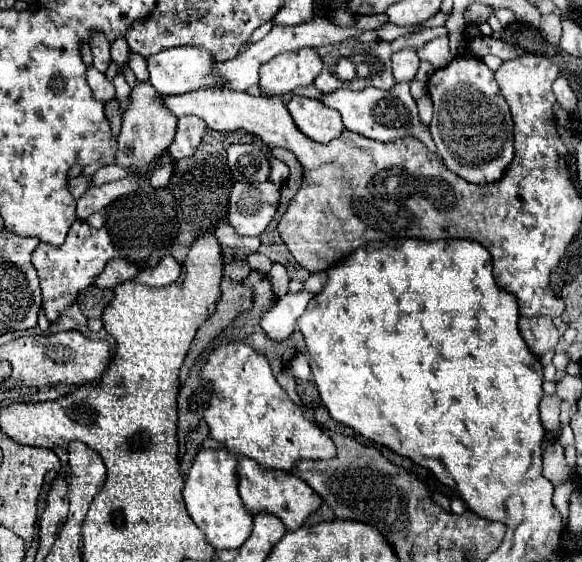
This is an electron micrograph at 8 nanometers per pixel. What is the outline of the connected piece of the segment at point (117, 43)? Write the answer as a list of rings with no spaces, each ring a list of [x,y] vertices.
[[[118,37],[118,39],[112,41],[112,59],[114,59],[116,63],[122,65],[124,61],[128,61],[128,53],[130,53],[128,43],[126,43],[122,37]]]

